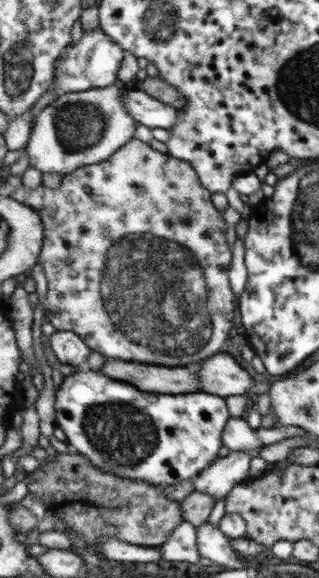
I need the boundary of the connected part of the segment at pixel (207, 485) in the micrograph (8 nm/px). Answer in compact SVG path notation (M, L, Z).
M259 437L257 442L259 445L253 451L231 451L227 457L217 459L211 467L201 471L194 479L196 491L212 495L216 502L225 498L237 484L249 478L249 462L264 447Z

